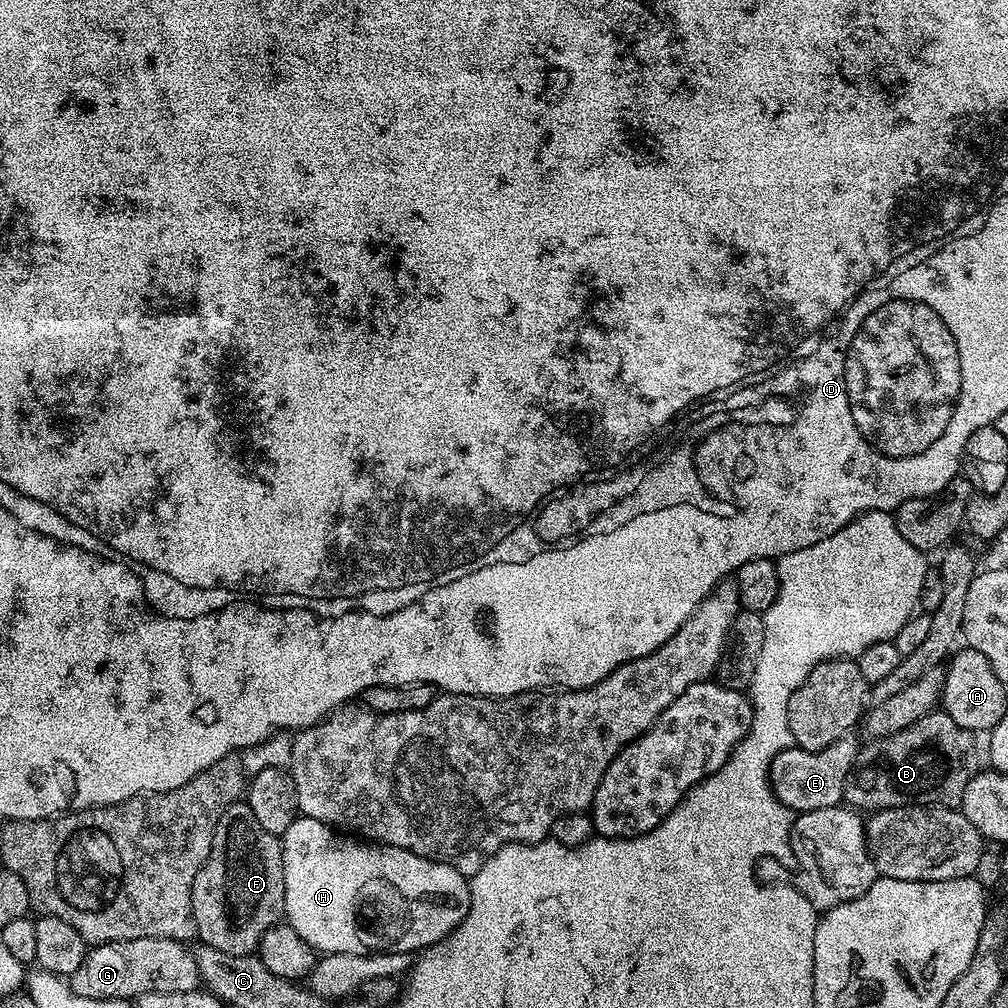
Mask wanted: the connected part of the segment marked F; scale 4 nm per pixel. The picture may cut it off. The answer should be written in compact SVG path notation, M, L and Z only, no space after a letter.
M237 802L232 804L226 810L226 814L222 814L222 818L218 822L218 826L214 830L214 842L210 854L206 858L206 862L198 870L198 874L194 878L194 886L192 887L192 921L196 924L196 935L199 943L209 944L214 950L222 950L231 956L250 956L259 949L260 940L266 934L266 930L270 930L274 925L281 923L284 916L284 845L281 837L270 834L270 830L262 830L258 818L254 818L254 810L250 810L250 806L246 802Z

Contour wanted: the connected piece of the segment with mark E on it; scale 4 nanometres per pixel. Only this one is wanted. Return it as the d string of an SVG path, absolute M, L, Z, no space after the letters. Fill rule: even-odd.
M849 734L838 738L817 752L795 746L779 752L768 771L773 794L796 814L837 807L844 800L844 787L856 760L858 743L854 737Z

